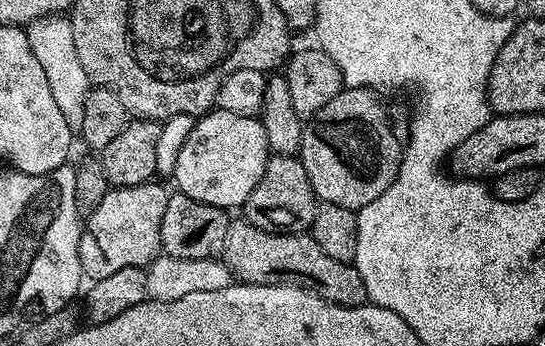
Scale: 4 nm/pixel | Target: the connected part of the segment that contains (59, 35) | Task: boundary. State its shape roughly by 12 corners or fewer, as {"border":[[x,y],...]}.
{"border":[[69,16],[25,26],[70,130],[92,88],[72,43]]}

